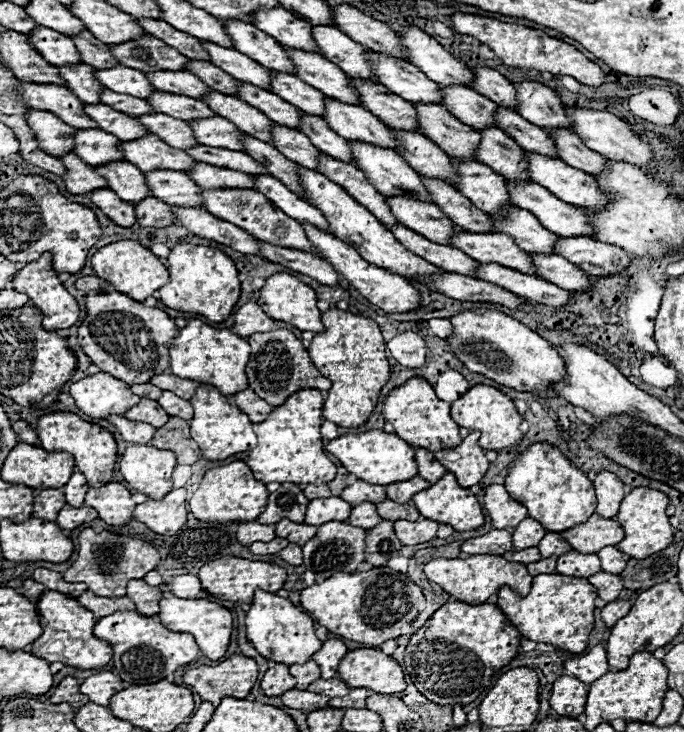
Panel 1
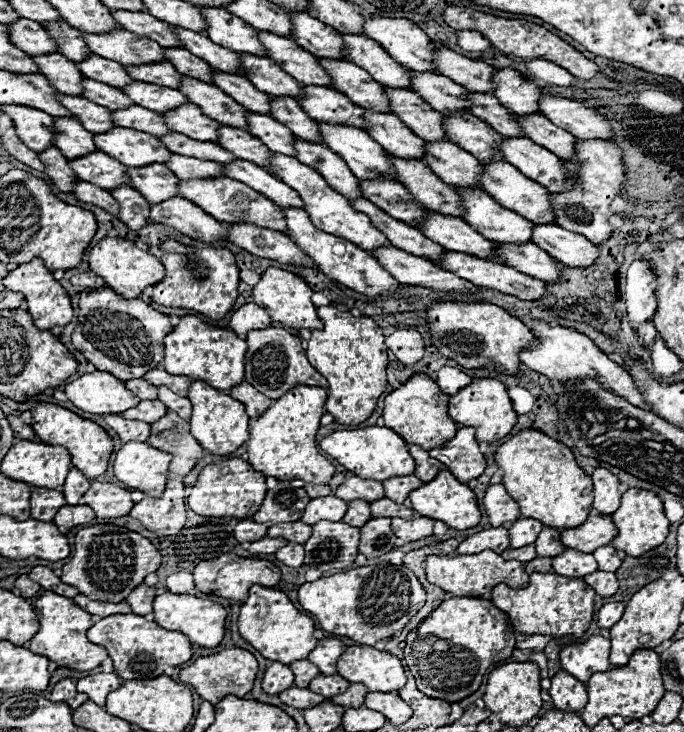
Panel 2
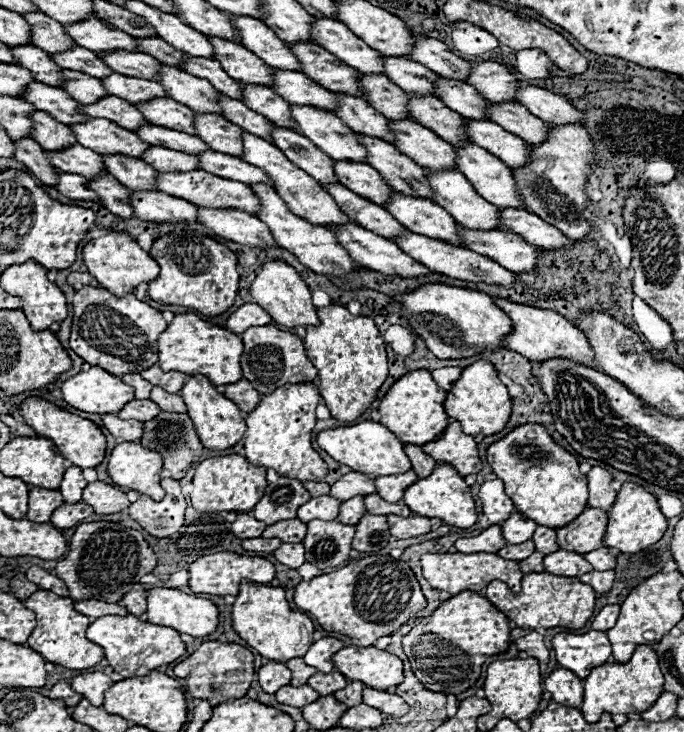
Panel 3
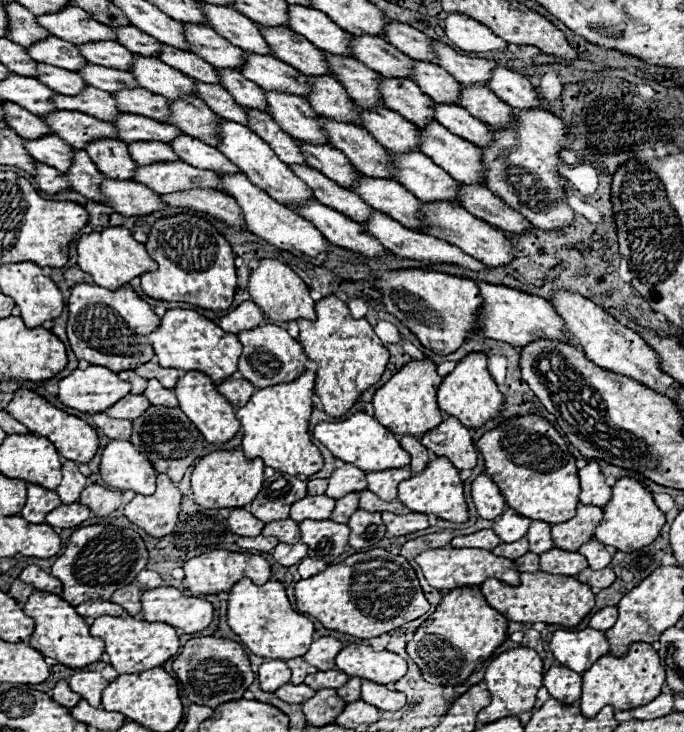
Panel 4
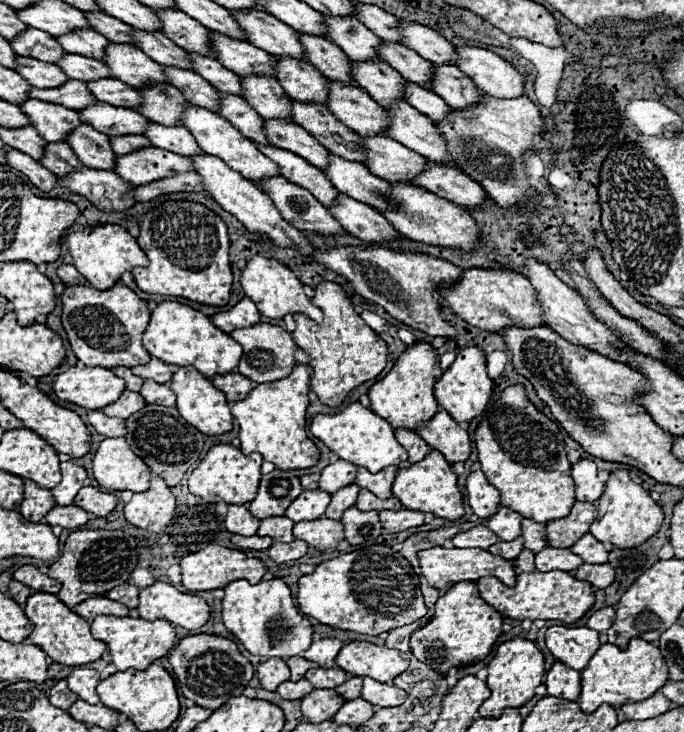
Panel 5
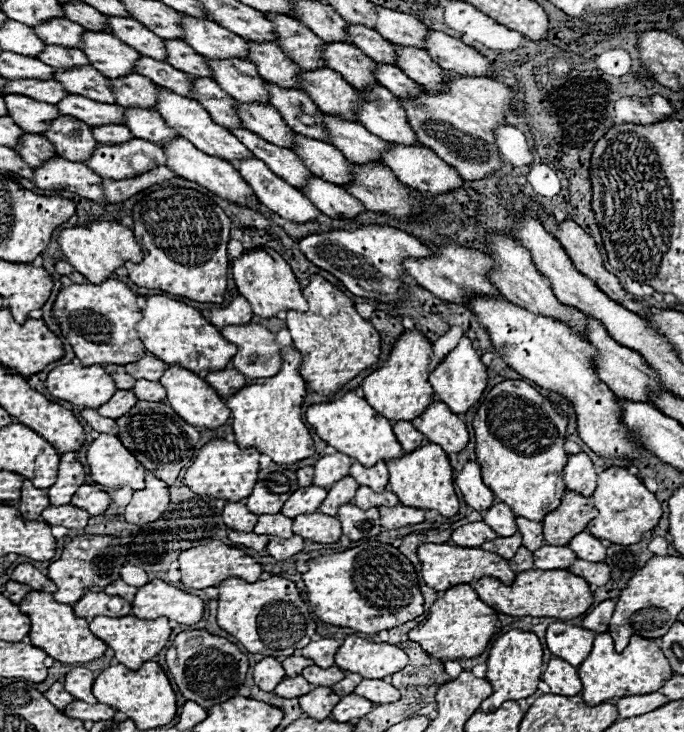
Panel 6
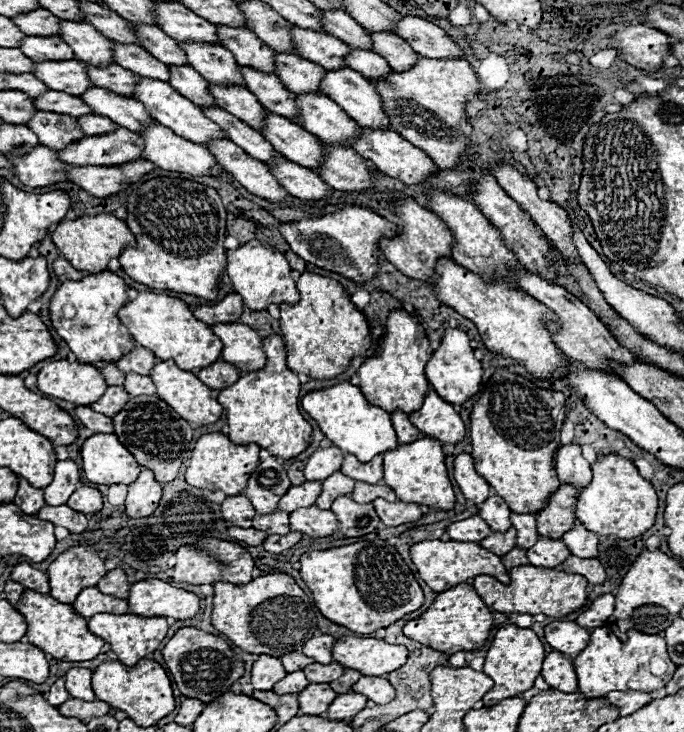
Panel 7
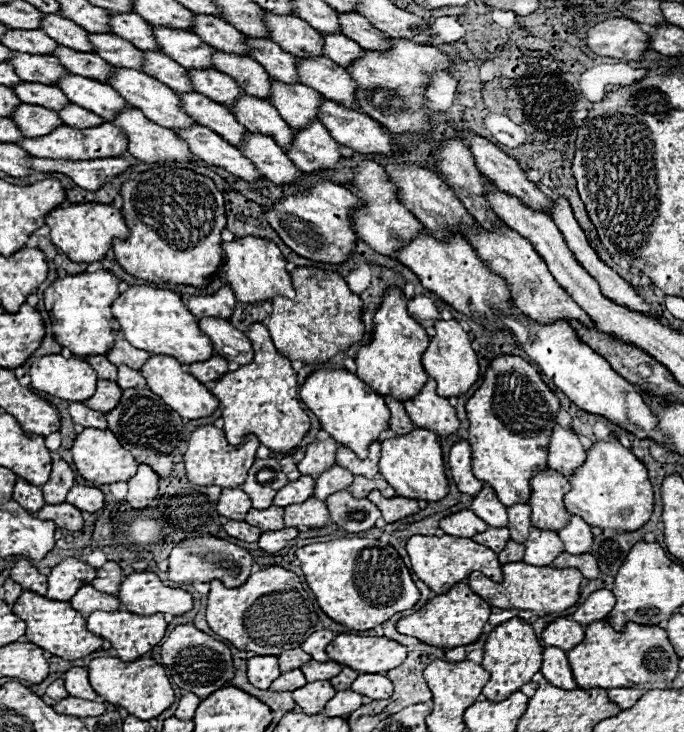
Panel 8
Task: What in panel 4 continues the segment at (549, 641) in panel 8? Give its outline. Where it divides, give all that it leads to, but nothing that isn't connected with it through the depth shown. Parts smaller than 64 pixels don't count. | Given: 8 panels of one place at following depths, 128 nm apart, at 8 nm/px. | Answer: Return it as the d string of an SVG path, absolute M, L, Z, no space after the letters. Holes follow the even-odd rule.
M592 628L580 632L556 630L550 640L550 652L554 658L578 674L584 674L598 658L602 658L602 654L608 654L608 650L610 644L604 632Z

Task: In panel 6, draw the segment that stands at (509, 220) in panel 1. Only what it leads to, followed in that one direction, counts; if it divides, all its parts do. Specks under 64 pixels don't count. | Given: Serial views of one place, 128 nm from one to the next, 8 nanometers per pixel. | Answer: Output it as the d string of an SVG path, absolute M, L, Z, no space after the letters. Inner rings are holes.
M324 114L324 126L332 136L332 144L346 156L350 162L358 164L382 164L382 152L392 148L390 142L374 136L358 122L346 122L336 116Z

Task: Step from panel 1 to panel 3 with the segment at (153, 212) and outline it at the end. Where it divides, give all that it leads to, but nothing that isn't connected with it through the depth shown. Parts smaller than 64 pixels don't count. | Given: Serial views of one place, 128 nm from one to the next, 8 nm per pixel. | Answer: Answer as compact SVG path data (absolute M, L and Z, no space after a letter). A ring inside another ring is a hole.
M106 174L100 178L90 180L90 190L98 192L98 196L102 198L104 208L108 208L112 214L122 216L124 220L134 218L134 210L130 208L130 190L126 186L122 186L118 180L114 180L114 176Z

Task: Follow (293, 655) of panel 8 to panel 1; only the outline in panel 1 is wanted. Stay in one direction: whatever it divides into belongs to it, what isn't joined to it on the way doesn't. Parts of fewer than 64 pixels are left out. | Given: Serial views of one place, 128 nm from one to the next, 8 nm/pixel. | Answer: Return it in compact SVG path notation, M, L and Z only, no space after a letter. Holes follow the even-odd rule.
M308 660L308 662L304 662L304 664L292 664L292 666L290 666L290 674L298 680L296 688L298 688L298 690L306 690L314 680L320 678L320 668L318 668L318 664L314 664L312 660Z

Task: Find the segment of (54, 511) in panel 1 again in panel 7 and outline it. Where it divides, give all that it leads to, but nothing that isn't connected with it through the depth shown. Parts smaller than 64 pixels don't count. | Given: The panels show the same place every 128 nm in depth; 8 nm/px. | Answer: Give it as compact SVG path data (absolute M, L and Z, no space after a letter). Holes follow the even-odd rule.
M20 478L20 486L18 486L18 494L14 498L14 504L26 512L26 514L36 514L38 508L46 506L44 502L44 496L42 496L42 490L40 488L32 488L24 478Z

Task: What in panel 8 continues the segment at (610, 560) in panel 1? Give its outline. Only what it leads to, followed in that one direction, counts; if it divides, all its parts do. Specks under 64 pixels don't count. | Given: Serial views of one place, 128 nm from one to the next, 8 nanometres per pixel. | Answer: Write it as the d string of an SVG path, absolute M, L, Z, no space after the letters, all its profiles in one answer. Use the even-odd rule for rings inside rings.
M572 516L558 536L562 538L566 552L590 552L592 548L592 528L580 516Z

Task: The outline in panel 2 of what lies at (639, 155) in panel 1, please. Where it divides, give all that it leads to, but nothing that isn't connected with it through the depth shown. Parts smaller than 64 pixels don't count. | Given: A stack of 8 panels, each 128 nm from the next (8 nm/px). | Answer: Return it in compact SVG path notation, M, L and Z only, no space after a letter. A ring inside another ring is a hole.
M544 96L540 100L540 108L550 122L568 130L578 140L612 142L614 138L608 120L602 114L598 114L594 108L586 108L582 102L558 96Z

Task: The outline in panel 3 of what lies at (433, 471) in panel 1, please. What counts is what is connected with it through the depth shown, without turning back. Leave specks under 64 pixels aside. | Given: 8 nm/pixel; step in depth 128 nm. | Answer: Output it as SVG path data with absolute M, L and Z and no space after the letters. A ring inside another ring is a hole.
M406 444L404 452L408 454L408 458L412 462L412 470L418 474L418 478L430 476L430 472L436 468L436 460L432 456L426 456L426 452L422 452L420 446Z

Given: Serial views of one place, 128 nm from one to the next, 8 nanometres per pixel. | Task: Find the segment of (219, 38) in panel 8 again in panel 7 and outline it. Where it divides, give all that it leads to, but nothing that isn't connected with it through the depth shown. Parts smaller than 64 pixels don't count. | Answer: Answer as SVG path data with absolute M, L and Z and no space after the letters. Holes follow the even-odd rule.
M218 26L218 38L224 48L234 52L240 64L250 64L250 68L258 68L260 72L274 72L274 56L276 52L266 46L254 32L246 28L230 28Z

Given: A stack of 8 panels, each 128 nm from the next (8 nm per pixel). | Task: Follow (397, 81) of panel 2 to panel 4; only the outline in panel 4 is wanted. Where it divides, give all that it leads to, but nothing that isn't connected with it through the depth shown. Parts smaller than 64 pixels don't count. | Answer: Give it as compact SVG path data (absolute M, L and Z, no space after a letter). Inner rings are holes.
M290 6L290 28L324 52L354 58L350 52L352 36L346 34L346 30L338 28L338 24L334 24L326 14L314 8Z

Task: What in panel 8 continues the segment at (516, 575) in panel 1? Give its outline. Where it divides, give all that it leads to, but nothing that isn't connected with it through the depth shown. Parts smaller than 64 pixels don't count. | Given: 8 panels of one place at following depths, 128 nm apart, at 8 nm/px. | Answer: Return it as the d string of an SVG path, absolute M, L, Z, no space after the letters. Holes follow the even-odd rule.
M412 536L406 544L406 550L408 550L408 556L412 560L414 574L436 594L448 592L454 584L462 582L474 570L480 570L484 576L488 576L494 582L502 582L502 564L498 562L498 556L490 548L476 544L470 538Z

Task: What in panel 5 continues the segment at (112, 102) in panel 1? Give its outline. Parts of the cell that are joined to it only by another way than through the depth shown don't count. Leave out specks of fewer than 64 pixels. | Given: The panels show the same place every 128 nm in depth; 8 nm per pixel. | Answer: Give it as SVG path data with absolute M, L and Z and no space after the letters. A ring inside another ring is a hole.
M24 56L16 58L16 72L26 78L34 88L58 88L62 84L66 84L66 80L70 80L62 68L58 68L56 64L48 64L48 62L40 62L40 60L28 60Z

